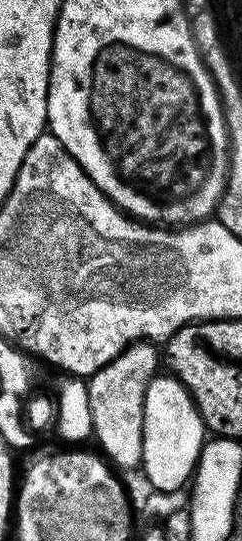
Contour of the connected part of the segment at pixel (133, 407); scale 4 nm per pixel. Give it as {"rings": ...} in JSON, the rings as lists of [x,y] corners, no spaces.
{"rings":[[[149,341],[133,343],[110,362],[109,365],[90,376],[87,381],[92,434],[96,441],[98,439],[100,445],[103,447],[105,451],[103,453],[113,463],[115,461],[125,469],[135,468],[136,470],[143,462],[145,393],[148,392],[149,383],[155,378],[161,367],[161,353],[160,350],[158,353],[156,347],[158,347],[156,344]]]}

